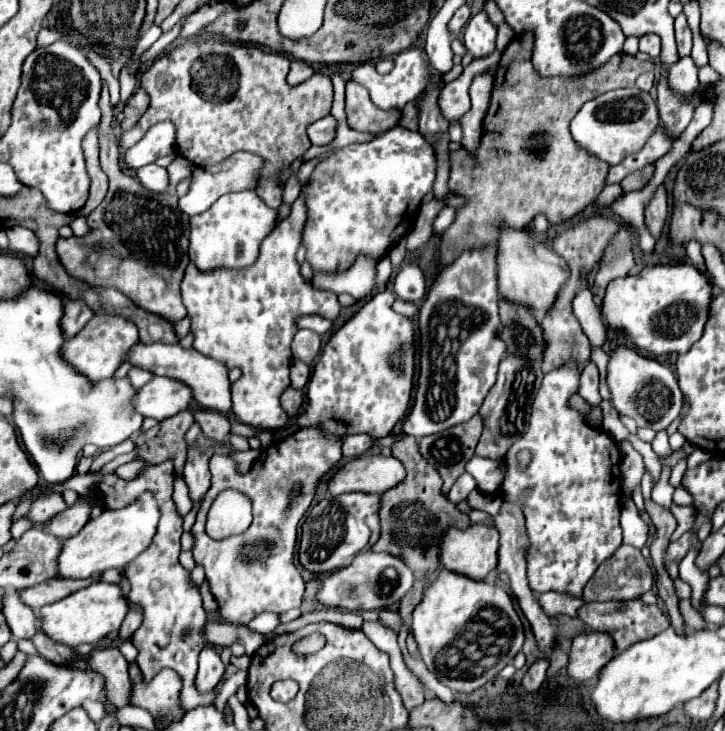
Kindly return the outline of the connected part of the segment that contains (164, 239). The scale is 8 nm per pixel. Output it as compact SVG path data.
M103 82L101 98L101 122L97 130L99 138L99 160L101 170L109 176L109 190L99 208L91 212L89 226L91 234L77 238L59 238L55 244L55 252L59 262L67 270L71 278L83 280L91 286L115 288L123 292L135 306L157 314L171 324L185 318L185 306L179 294L179 282L183 278L185 266L189 264L187 256L187 222L189 216L183 216L177 208L177 194L165 192L155 196L155 192L147 192L135 176L129 176L121 170L119 158L119 138L113 130L113 108L109 104L109 86Z

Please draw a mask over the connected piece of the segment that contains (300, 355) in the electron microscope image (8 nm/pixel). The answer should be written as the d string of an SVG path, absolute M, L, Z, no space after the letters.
M299 330L293 338L293 358L305 364L313 364L321 350L321 338L311 330Z

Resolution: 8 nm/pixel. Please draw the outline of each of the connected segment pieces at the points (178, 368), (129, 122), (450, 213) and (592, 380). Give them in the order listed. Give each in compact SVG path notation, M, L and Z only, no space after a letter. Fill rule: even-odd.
M141 340L135 342L123 356L123 362L129 362L133 368L143 368L153 372L155 376L167 376L173 380L179 380L191 388L193 402L201 410L215 410L219 414L227 414L231 410L231 382L227 378L227 366L219 360L211 360L209 356L203 356L195 352L195 348L181 348L179 344L143 344Z
M141 88L129 98L129 102L125 104L125 118L123 118L123 130L131 130L137 122L139 122L139 118L143 116L143 112L147 110L147 104L149 104L149 100L147 100L147 92L143 92Z
M443 208L433 220L433 234L441 234L455 218L455 208Z
M593 362L585 364L581 370L581 388L579 396L589 404L589 406L599 406L601 404L601 394L599 394L599 370Z

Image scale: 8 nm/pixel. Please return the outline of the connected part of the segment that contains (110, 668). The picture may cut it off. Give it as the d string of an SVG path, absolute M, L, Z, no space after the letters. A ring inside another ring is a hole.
M113 648L113 650L103 650L103 652L93 652L93 658L89 660L93 668L99 668L103 676L107 676L107 696L115 708L123 708L131 700L131 680L127 674L127 660L123 654Z

